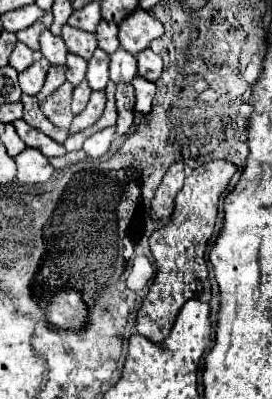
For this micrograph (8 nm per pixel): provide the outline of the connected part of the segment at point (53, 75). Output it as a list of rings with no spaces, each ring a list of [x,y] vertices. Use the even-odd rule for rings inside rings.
[[[52,66],[50,70],[48,70],[48,76],[46,76],[46,84],[44,84],[44,88],[36,94],[36,98],[38,100],[44,100],[46,96],[50,96],[60,84],[64,84],[64,66]]]

